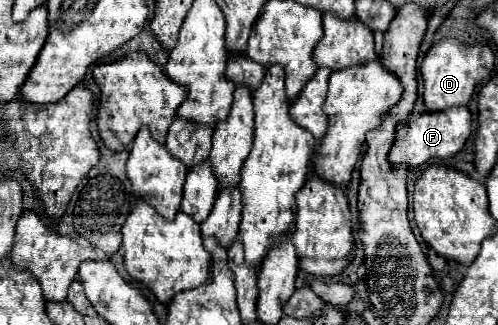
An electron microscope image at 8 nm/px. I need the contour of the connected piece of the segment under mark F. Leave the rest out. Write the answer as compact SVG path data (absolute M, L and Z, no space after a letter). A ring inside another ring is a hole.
M451 108L445 112L423 112L415 122L409 122L407 126L399 126L395 146L389 152L391 166L405 164L409 168L421 166L429 162L431 158L453 158L467 142L471 134L471 112L469 108Z

